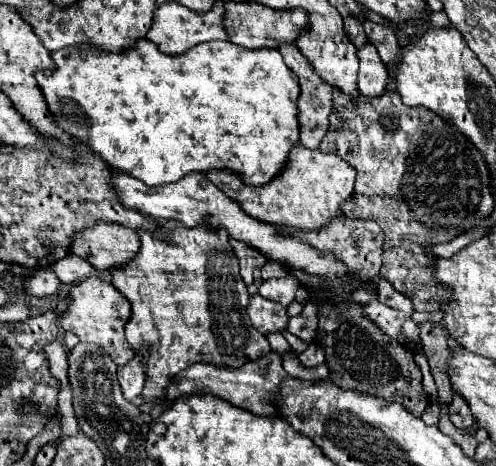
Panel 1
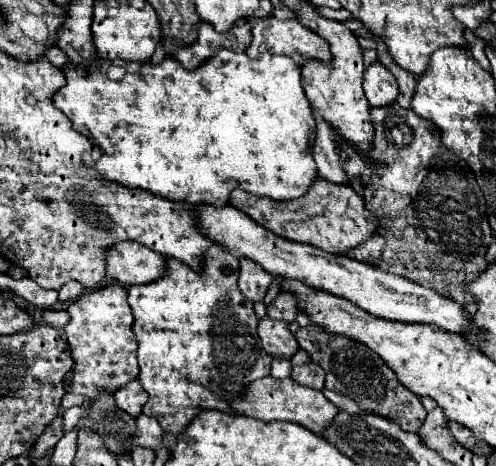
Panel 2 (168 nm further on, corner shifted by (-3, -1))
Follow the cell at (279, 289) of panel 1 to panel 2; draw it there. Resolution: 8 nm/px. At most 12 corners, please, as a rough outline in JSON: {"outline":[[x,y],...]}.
{"outline":[[279,293],[269,305],[267,315],[295,321],[295,297]]}

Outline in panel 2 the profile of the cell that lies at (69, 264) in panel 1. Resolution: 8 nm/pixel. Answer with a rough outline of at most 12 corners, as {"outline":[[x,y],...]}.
{"outline":[[69,281],[59,289],[59,301],[71,301],[83,295],[79,281]]}

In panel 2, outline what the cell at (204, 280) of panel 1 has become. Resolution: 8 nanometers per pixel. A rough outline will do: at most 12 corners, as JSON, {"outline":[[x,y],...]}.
{"outline":[[239,259],[131,285],[143,413],[181,433],[271,373]]}

